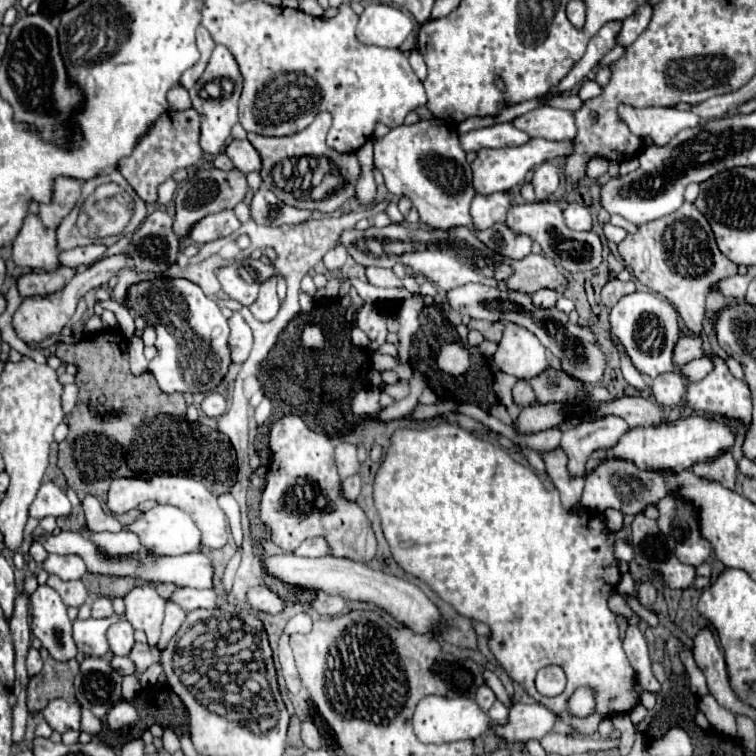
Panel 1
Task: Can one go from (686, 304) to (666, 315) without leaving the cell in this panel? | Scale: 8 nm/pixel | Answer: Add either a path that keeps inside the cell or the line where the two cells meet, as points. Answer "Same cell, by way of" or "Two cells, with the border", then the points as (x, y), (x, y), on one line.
Two cells, with the border (656, 294), (660, 295), (660, 297), (666, 298), (677, 309), (678, 315), (680, 316), (681, 326), (683, 327), (683, 332)

